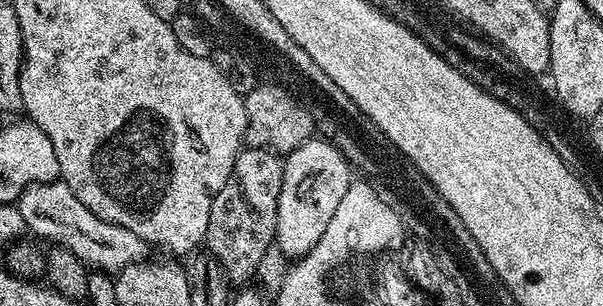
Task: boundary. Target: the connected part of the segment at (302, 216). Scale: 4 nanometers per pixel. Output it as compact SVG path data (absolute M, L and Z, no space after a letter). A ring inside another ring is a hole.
M311 143L304 146L299 146L300 151L288 152L286 158L283 160L284 176L282 177L282 191L278 193L277 197L277 227L275 235L275 246L280 246L280 251L284 255L289 255L289 260L295 261L304 255L310 249L314 249L314 245L318 245L318 241L322 237L322 233L326 233L326 225L328 225L328 216L332 215L332 210L336 209L336 203L339 202L340 196L346 194L345 184L347 183L347 171L345 171L344 162L340 159L340 156L336 155L335 151L332 151L330 147L324 147L324 144Z

